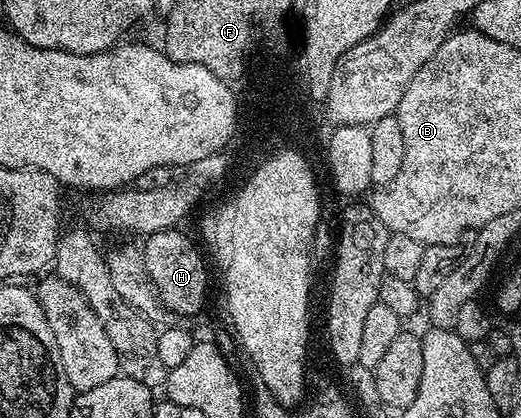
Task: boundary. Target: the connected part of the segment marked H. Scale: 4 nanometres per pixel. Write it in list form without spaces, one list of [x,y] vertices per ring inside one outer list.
[[[177,227],[163,228],[145,237],[141,245],[142,257],[166,311],[175,317],[194,316],[206,304],[206,264],[202,261],[203,253],[199,245],[194,245],[184,233],[178,231]]]

